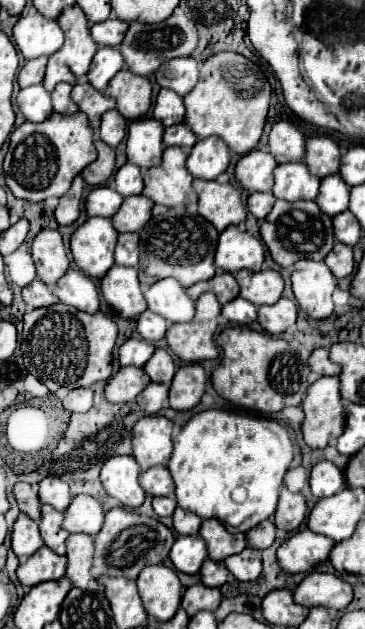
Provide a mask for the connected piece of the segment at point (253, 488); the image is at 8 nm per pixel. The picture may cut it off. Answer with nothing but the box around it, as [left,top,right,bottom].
[167,410,293,534]

